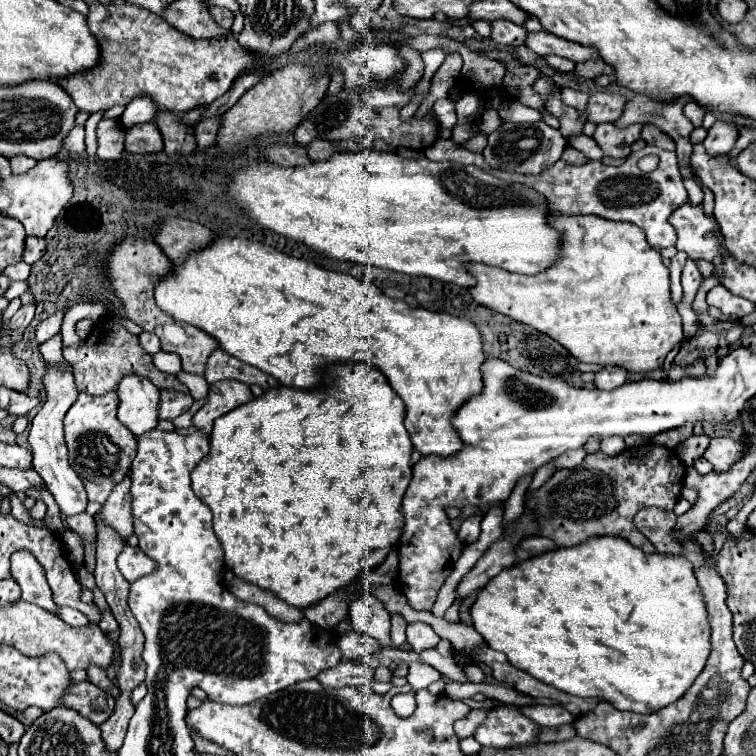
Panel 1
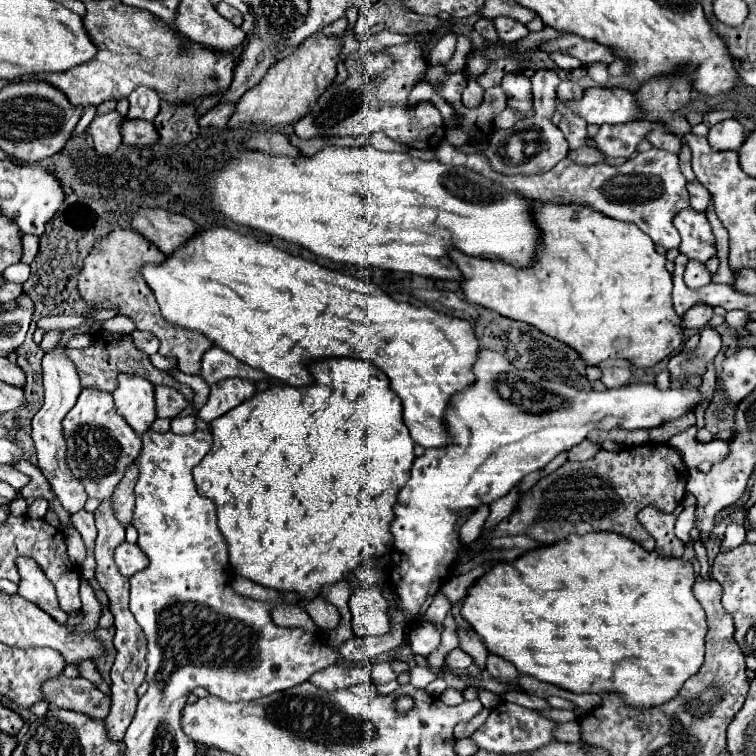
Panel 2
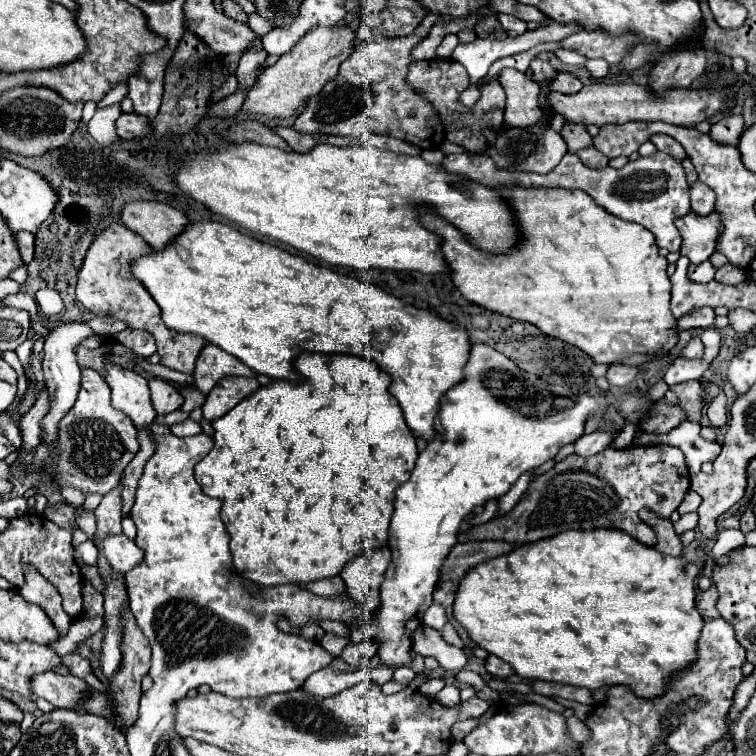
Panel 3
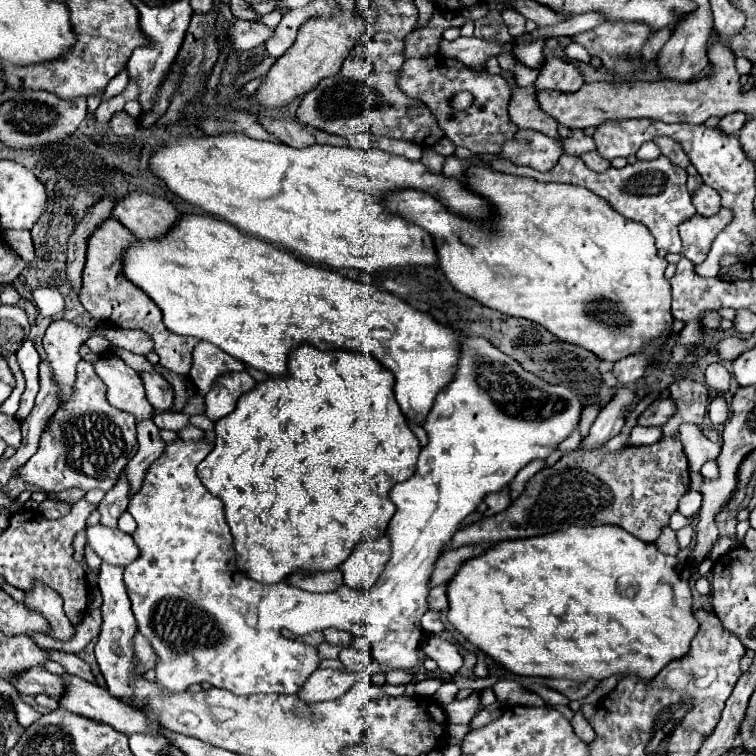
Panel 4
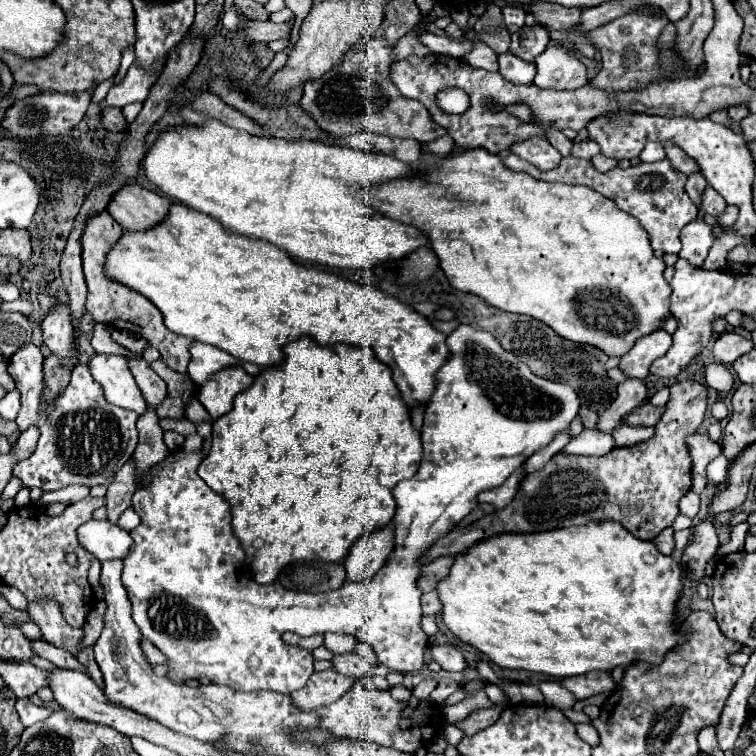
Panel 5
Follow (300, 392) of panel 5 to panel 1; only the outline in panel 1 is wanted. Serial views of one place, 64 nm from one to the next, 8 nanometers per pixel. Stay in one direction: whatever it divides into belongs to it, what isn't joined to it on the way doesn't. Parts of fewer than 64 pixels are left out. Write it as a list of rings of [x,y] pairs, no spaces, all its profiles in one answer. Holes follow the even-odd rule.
[[[368,364],[332,366],[328,370],[326,382],[316,390],[294,390],[294,388],[280,386],[276,390],[266,390],[260,398],[254,398],[252,402],[242,404],[240,408],[228,412],[226,416],[220,416],[214,422],[214,430],[210,434],[208,456],[202,458],[202,462],[192,470],[192,490],[212,510],[214,516],[212,528],[222,544],[226,568],[230,568],[238,578],[246,580],[248,584],[274,592],[274,596],[278,596],[286,604],[304,610],[320,602],[322,598],[338,592],[340,588],[346,588],[358,574],[366,574],[376,566],[380,566],[386,560],[388,552],[400,544],[400,532],[404,528],[404,516],[400,512],[400,506],[412,478],[412,468],[410,468],[412,442],[402,424],[404,416],[406,416],[406,406],[402,398],[390,388],[384,374],[380,370],[370,368]]]

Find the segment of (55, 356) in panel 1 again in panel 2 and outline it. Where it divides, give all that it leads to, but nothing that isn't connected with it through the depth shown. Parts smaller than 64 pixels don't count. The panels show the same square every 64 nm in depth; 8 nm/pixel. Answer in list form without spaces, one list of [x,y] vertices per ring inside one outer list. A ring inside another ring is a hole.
[[[50,330],[46,332],[44,338],[42,339],[42,342],[40,343],[40,347],[45,354],[58,344],[61,333],[62,332],[60,330]]]

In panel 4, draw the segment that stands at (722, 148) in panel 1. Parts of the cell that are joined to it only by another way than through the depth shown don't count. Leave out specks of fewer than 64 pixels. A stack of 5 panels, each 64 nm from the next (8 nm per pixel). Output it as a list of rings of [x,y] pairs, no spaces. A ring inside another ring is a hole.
[[[734,112],[734,114],[724,116],[724,118],[720,120],[718,128],[720,128],[720,132],[724,132],[726,136],[734,136],[734,134],[738,134],[738,130],[744,126],[744,122],[746,122],[746,114]]]

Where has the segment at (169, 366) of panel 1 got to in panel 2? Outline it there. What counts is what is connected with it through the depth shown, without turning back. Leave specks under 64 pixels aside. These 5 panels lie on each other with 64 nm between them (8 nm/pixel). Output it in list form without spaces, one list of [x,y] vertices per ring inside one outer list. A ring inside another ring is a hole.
[[[154,354],[150,360],[152,360],[152,364],[154,364],[156,368],[160,368],[160,370],[164,370],[164,372],[176,368],[176,360],[174,360],[174,358],[168,358],[168,356],[162,356],[162,354]]]

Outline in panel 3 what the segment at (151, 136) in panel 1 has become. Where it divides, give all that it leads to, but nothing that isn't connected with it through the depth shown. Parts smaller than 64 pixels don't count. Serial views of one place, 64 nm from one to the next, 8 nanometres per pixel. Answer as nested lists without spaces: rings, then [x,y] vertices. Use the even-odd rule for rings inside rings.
[[[122,114],[120,120],[116,122],[118,136],[124,140],[134,140],[134,138],[144,138],[150,132],[150,122],[144,116],[136,114]]]

